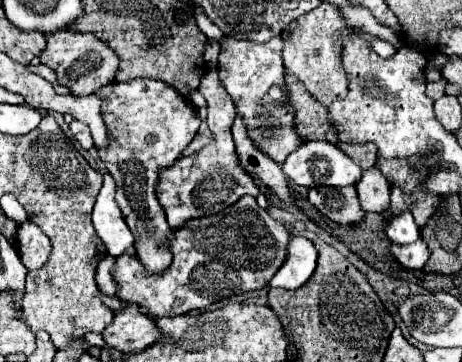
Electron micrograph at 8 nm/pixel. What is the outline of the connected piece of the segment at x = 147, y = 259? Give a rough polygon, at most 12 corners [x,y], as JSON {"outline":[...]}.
{"outline":[[159,80],[97,90],[99,150],[149,274],[173,262],[157,170],[197,134],[191,102]]}

